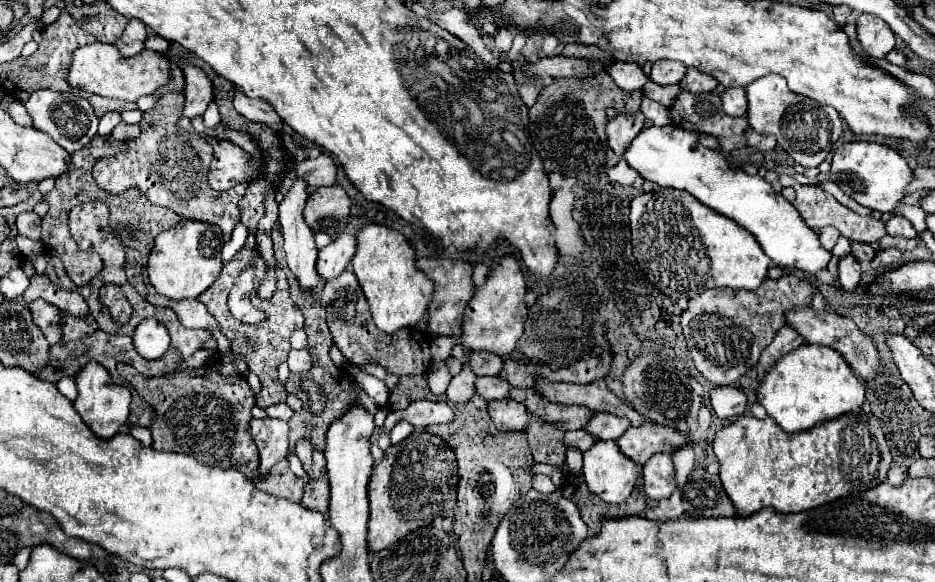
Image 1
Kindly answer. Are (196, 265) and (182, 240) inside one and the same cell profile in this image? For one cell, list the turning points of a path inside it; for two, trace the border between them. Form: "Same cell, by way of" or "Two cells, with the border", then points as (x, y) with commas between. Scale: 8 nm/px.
Same cell, by way of (181, 258)

